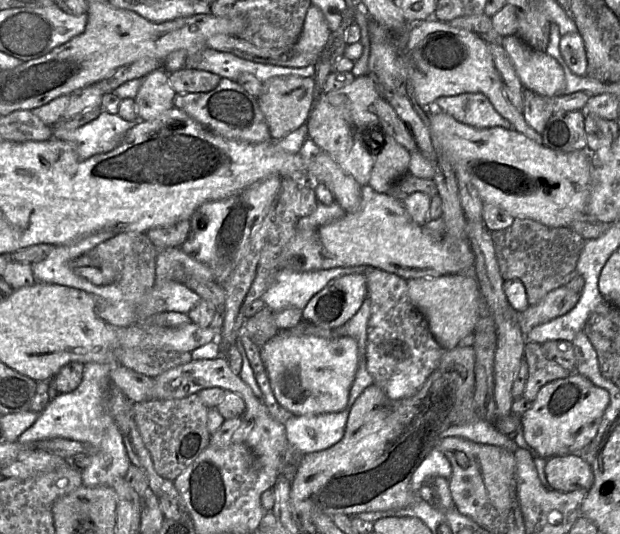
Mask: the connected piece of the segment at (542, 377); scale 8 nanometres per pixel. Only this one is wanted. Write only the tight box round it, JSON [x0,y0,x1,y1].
[522,343,573,401]

